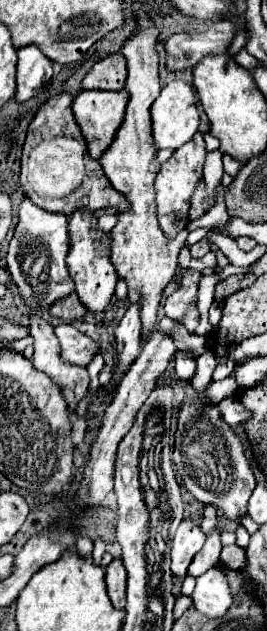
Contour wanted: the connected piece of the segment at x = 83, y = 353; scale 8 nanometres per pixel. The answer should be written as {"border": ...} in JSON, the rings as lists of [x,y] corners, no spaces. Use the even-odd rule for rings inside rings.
{"border":[[[58,325],[56,337],[62,347],[62,359],[70,363],[78,363],[82,367],[88,367],[96,353],[100,353],[100,343],[82,335],[74,325]]]}

